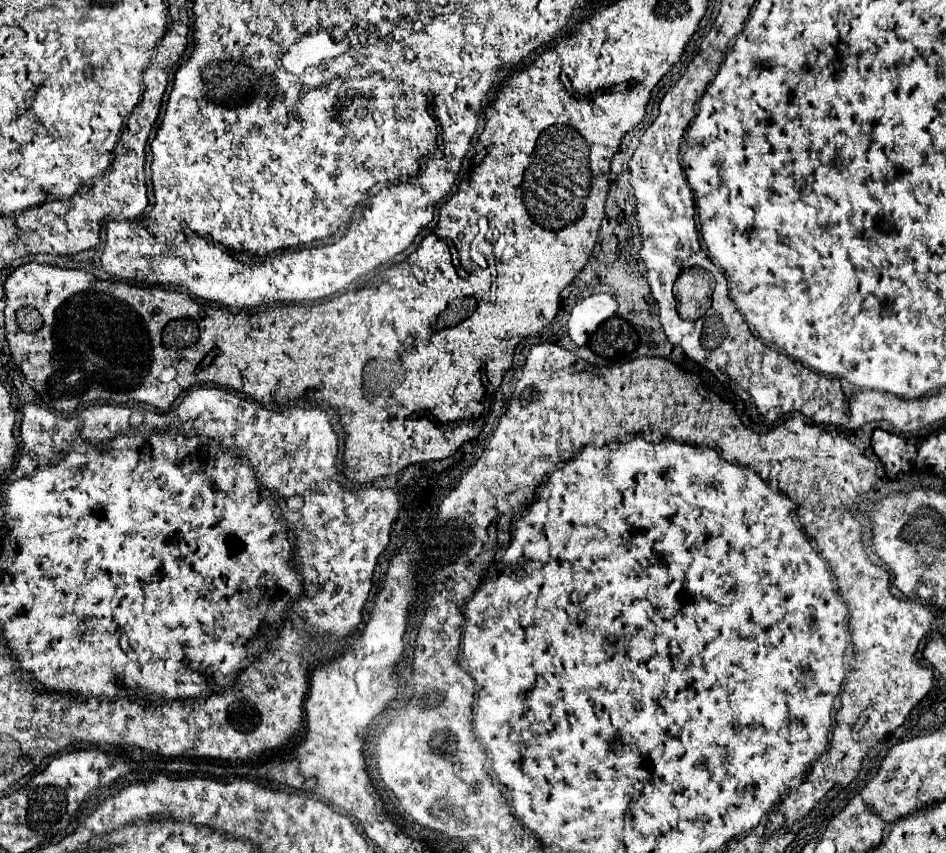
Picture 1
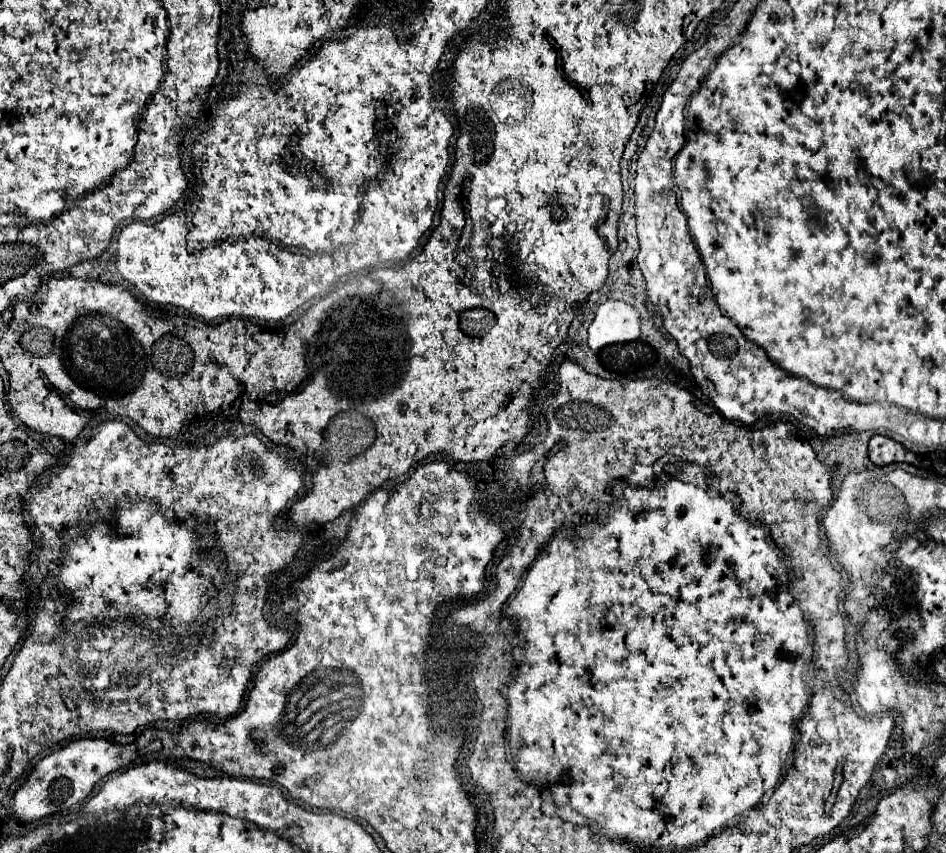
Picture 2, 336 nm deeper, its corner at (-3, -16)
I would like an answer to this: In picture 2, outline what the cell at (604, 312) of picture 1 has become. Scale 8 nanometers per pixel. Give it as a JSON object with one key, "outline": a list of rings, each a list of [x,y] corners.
{"outline":[[[607,300],[605,304],[601,304],[597,308],[595,320],[589,326],[589,348],[591,350],[599,350],[603,346],[609,344],[617,344],[617,342],[633,342],[641,336],[641,318],[639,312],[629,304],[629,302],[621,302],[621,300]]]}

